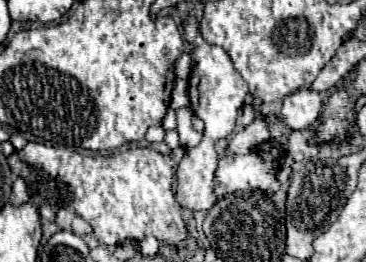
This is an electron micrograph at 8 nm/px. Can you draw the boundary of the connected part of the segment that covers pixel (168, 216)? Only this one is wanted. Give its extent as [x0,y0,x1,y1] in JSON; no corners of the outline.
[18,142,186,245]

